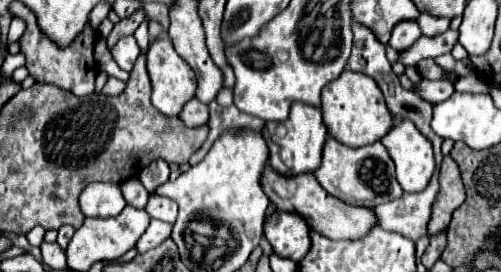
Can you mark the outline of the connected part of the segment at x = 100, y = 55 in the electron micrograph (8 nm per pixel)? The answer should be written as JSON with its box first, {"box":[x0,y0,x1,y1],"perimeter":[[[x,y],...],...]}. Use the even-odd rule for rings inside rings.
{"box":[94,37,129,82],"perimeter":[[[101,37],[99,42],[95,44],[94,47],[94,58],[97,66],[101,71],[105,71],[109,73],[109,76],[116,77],[122,81],[127,82],[129,79],[129,73],[121,70],[119,66],[117,66],[116,62],[113,60],[111,56],[111,52],[107,47],[106,38]]]}

